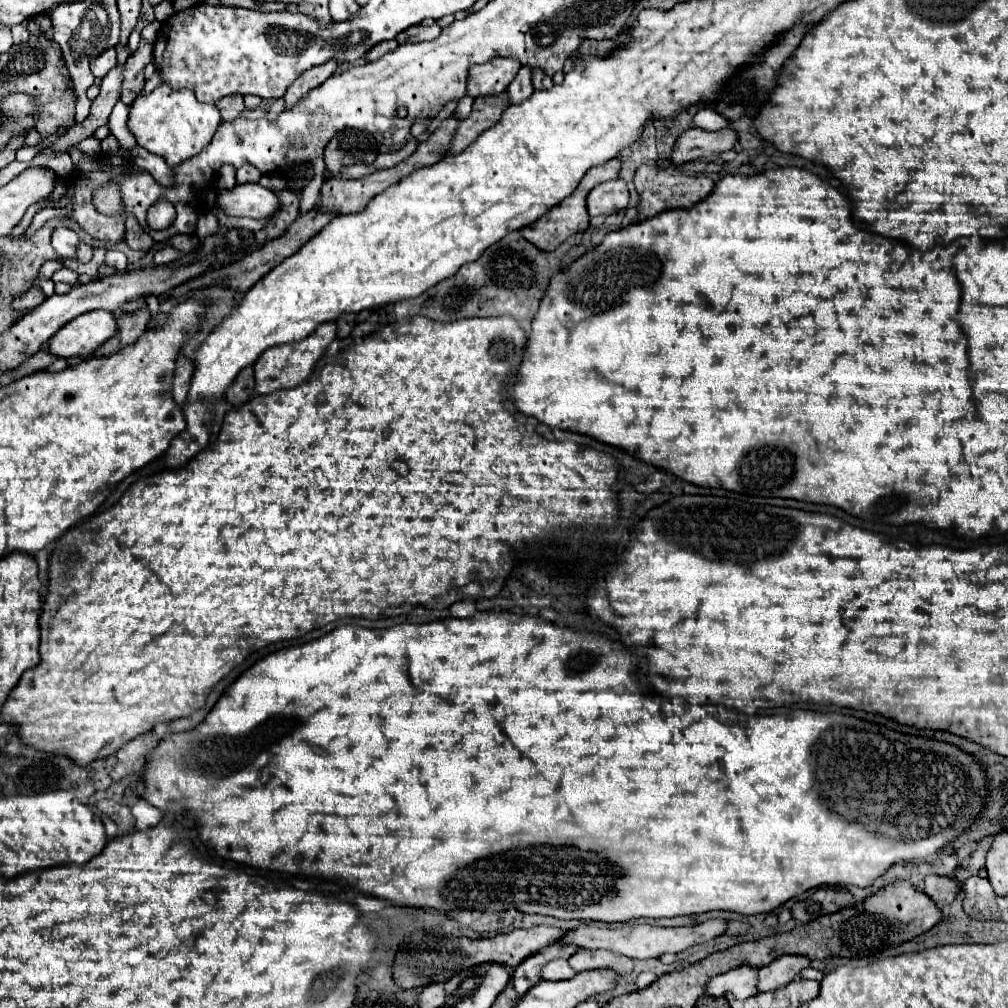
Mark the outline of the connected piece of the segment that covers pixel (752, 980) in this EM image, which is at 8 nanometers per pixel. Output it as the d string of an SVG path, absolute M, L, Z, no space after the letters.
M740 966L734 968L732 972L720 974L716 978L712 978L706 984L706 996L712 998L722 998L732 994L736 1000L744 1000L756 994L756 968L748 968L748 966Z

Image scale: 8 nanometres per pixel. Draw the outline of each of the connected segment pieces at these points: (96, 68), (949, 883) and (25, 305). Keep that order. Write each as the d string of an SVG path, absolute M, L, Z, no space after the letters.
M108 48L106 52L102 52L92 64L90 64L90 68L92 68L92 74L94 76L100 76L100 78L104 78L112 68L116 68L118 66L118 60L116 60L116 50L114 48Z
M926 876L924 884L926 884L924 892L928 892L928 896L932 896L940 906L954 900L956 892L960 890L960 884L956 884L946 876Z
M32 288L20 298L16 298L12 303L12 307L22 313L29 312L40 305L46 298L41 289Z

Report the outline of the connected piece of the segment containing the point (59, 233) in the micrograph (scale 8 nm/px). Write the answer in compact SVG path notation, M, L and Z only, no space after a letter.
M56 228L52 234L52 248L56 250L60 260L72 258L76 260L76 250L78 250L78 236L76 232L68 230L68 228Z

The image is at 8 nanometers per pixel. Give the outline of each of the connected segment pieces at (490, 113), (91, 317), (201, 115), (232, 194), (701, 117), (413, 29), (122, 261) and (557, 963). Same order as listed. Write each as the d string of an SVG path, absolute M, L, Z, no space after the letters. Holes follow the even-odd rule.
M506 92L500 96L478 96L474 100L472 114L466 120L460 120L456 134L452 138L448 154L460 154L468 144L472 144L484 130L488 130L496 120L502 116L502 112L510 106Z
M92 310L70 320L50 340L48 348L60 358L80 358L92 354L106 340L116 336L116 316L106 310Z
M158 86L148 96L138 96L130 106L128 128L136 142L148 152L162 156L168 166L176 166L186 158L196 156L206 144L210 144L216 128L220 126L220 112L214 104L202 104L188 90L170 90Z
M236 184L230 192L218 196L218 206L230 216L272 218L280 210L280 198L274 190L260 184Z
M700 110L694 118L692 118L692 124L696 128L702 128L702 130L720 130L724 126L728 126L728 122L718 114L718 112L712 112L712 110Z
M416 24L416 26L410 26L406 28L404 32L400 32L396 36L396 42L402 44L402 42L422 42L422 40L430 40L430 38L436 38L440 34L440 26L422 26L422 24ZM436 30L436 34L432 34Z
M108 250L104 264L110 268L116 268L118 272L124 272L128 268L128 258L126 258L126 254L122 254L118 250Z
M552 960L544 966L544 972L542 972L542 980L570 980L574 978L578 972L570 968L568 960Z

